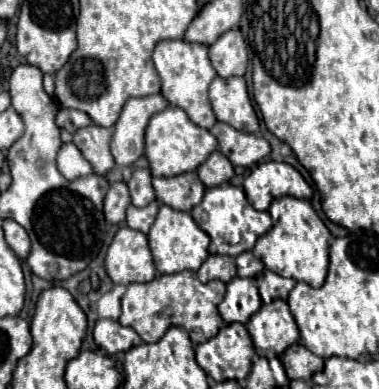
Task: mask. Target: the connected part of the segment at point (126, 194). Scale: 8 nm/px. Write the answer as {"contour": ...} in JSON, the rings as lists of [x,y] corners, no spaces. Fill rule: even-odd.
{"contour":[[[114,182],[104,198],[104,216],[108,224],[120,224],[126,220],[126,208],[130,206],[130,190],[124,182]]]}

